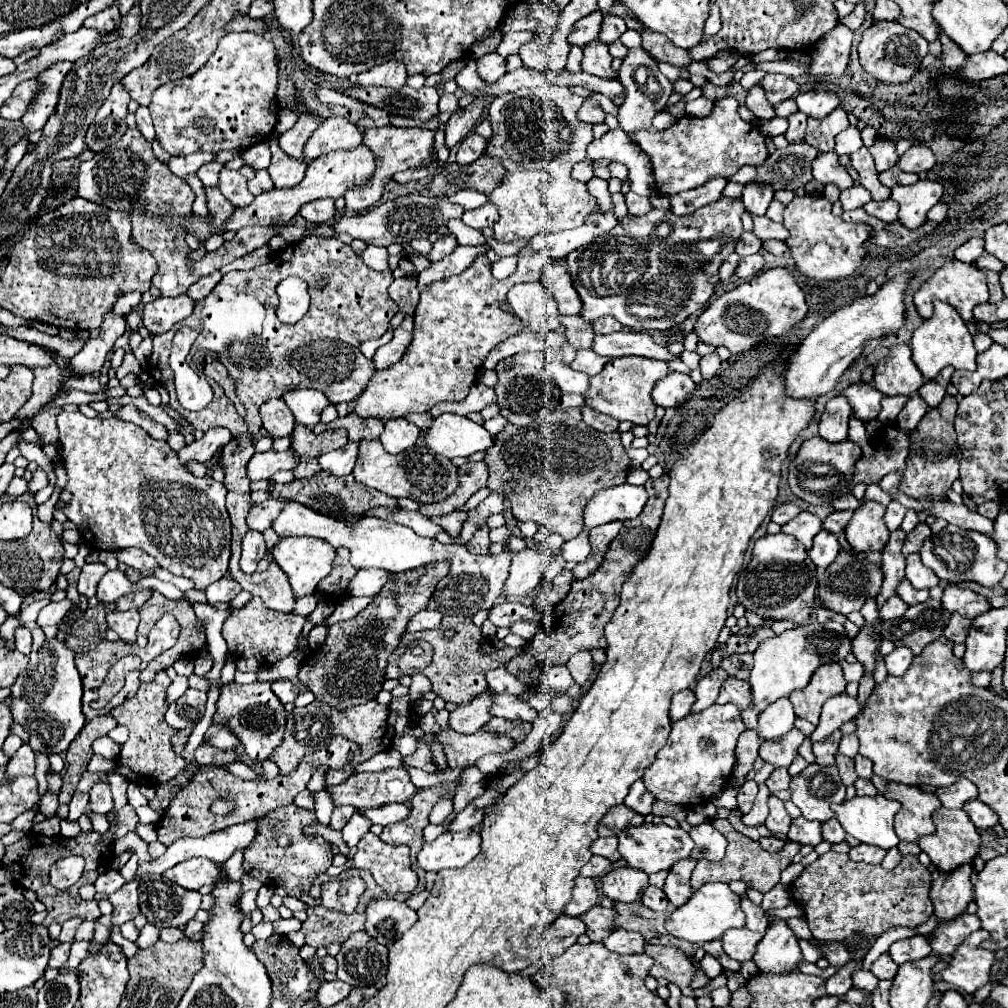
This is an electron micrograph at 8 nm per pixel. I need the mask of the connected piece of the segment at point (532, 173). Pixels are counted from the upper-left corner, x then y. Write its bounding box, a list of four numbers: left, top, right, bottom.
[487,83,599,243]

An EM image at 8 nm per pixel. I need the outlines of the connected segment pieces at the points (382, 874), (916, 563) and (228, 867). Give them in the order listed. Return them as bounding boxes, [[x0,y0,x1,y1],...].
[[351,833,417,895],[905,553,939,589],[223,851,247,882]]

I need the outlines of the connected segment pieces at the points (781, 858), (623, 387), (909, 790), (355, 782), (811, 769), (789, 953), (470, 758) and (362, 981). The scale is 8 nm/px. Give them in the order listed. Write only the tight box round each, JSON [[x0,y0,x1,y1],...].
[[691,819,801,893],[585,357,669,425],[885,783,941,843],[327,769,415,809],[791,765,845,823],[753,919,803,975],[439,727,515,767],[335,933,387,987]]

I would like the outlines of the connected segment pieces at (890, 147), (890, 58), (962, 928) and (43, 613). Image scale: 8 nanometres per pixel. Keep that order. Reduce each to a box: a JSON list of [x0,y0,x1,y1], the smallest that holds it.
[[869,141,899,171],[859,21,929,85],[931,913,981,955],[37,599,71,627]]

